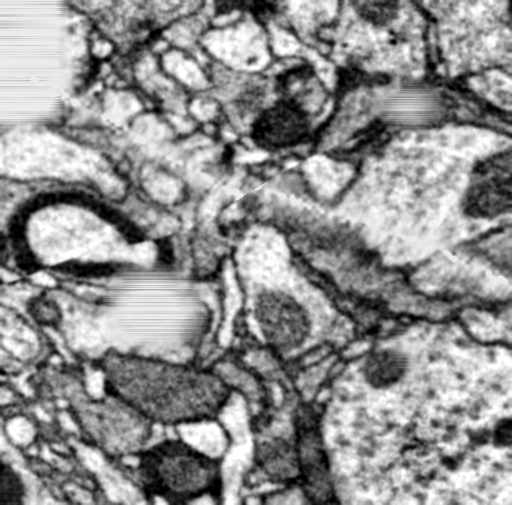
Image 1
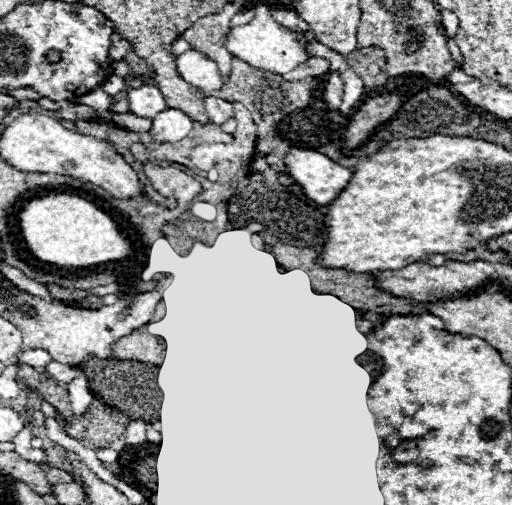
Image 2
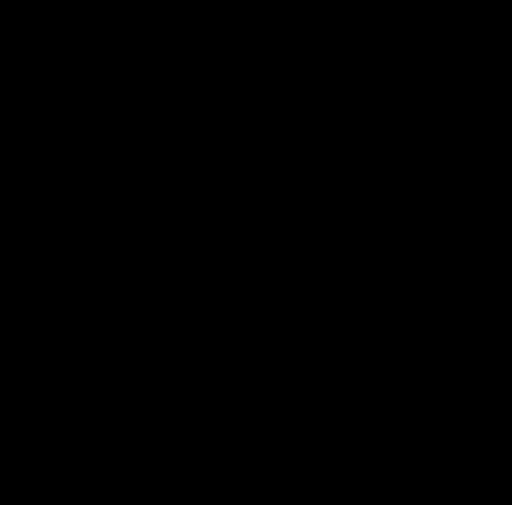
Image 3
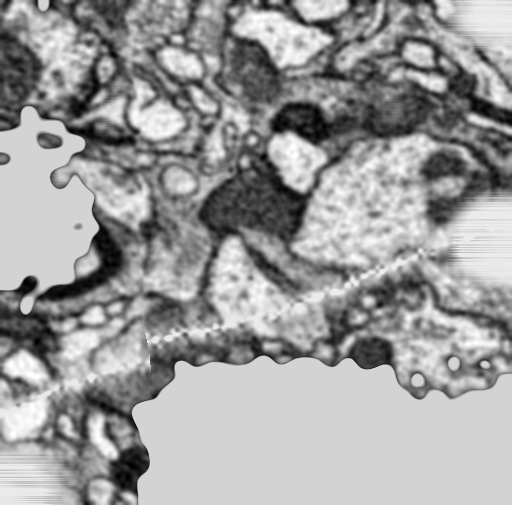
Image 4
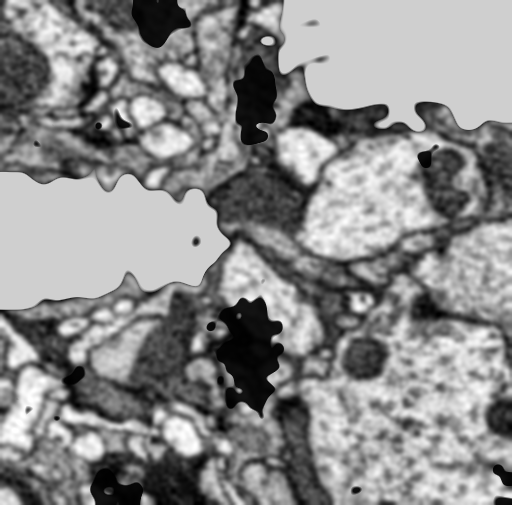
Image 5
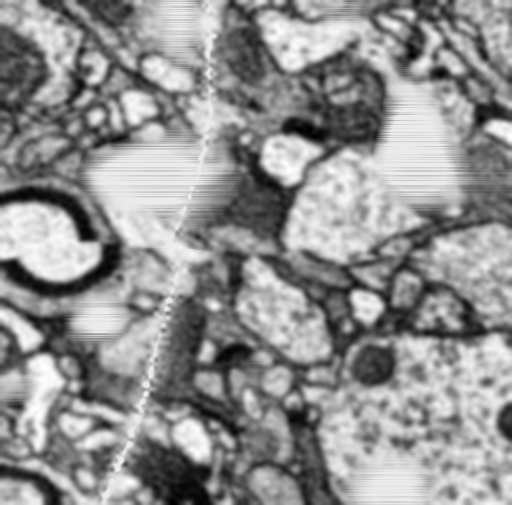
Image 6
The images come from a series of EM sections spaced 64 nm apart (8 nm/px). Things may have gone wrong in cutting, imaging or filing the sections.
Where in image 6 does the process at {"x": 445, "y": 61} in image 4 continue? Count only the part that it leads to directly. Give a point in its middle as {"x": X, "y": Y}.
{"x": 483, "y": 94}

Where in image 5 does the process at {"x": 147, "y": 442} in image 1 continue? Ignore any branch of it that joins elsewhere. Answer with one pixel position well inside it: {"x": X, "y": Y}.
{"x": 136, "y": 445}

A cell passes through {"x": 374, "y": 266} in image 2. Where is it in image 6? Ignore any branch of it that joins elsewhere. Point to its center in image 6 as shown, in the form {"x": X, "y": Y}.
{"x": 351, "y": 203}

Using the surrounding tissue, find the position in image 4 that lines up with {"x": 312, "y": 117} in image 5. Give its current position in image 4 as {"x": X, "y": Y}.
{"x": 300, "y": 123}

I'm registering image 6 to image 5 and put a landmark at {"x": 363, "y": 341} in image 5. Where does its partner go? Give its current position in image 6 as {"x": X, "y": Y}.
{"x": 372, "y": 346}

